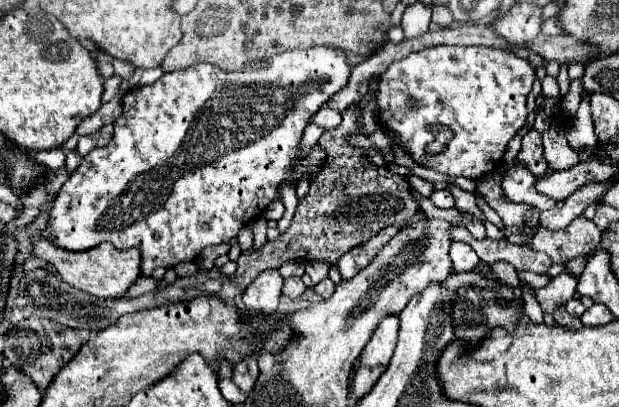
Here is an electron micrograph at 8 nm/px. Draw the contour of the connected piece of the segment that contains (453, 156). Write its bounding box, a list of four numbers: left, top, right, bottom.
[377,45,533,179]

